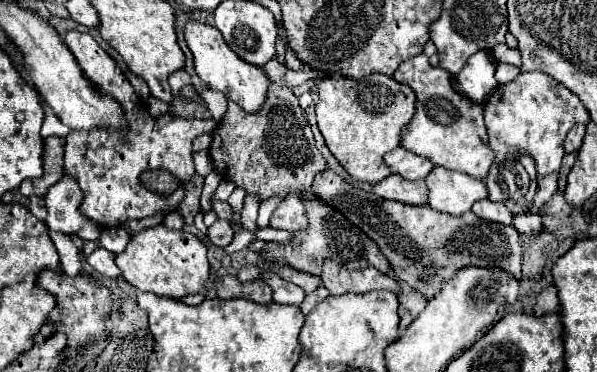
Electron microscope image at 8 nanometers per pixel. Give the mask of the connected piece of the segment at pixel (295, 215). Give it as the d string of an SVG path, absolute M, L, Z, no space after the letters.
M297 194L287 196L273 212L269 226L281 230L303 230L307 226L307 216L301 198Z

